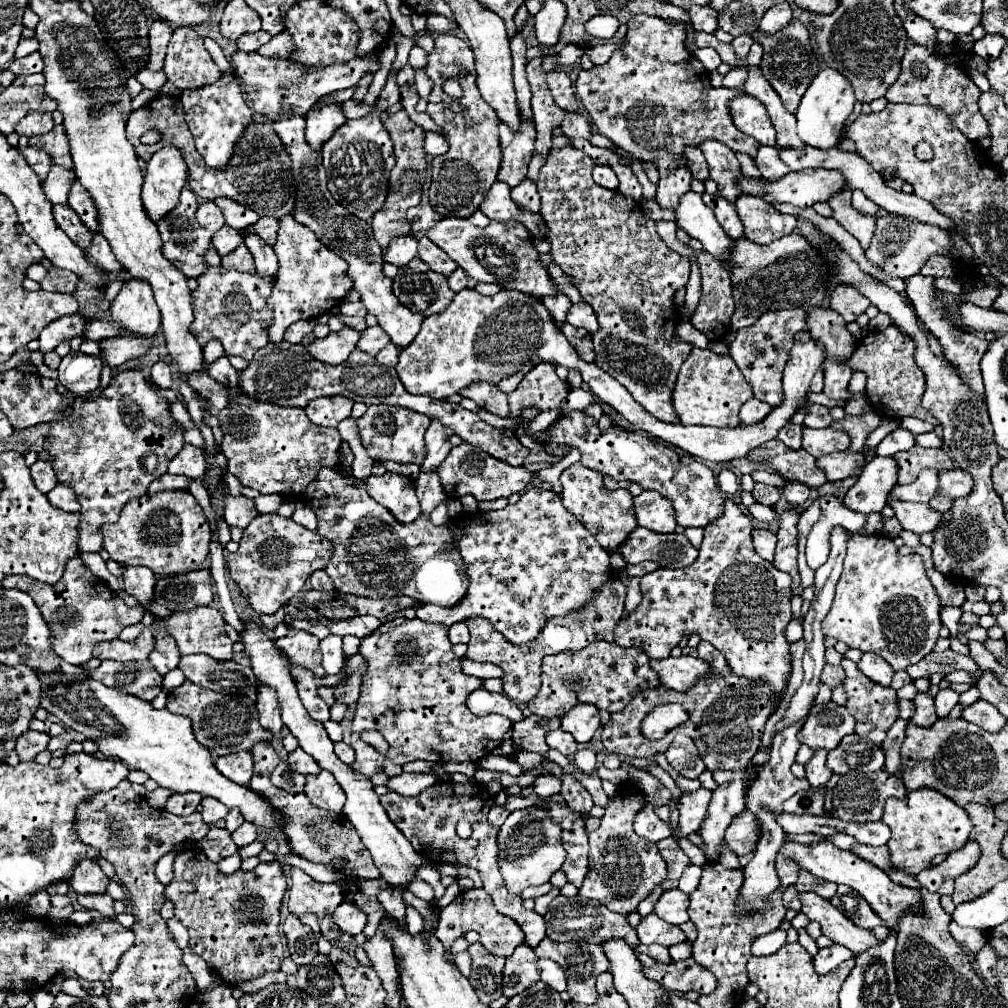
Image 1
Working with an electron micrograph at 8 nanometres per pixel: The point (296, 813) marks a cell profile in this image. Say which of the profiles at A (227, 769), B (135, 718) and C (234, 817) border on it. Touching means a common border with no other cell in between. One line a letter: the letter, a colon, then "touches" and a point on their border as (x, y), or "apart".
A: touches (253, 766)
B: touches (272, 805)
C: apart

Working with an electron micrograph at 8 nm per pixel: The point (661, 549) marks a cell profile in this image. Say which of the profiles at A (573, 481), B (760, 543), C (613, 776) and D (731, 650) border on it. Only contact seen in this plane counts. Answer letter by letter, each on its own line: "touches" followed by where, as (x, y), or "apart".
A: touches (628, 538)
B: apart
C: apart
D: touches (682, 567)

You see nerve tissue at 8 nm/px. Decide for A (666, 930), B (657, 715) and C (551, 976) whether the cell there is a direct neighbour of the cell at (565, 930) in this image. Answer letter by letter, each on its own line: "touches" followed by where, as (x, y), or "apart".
A: touches (637, 935)
B: apart
C: apart

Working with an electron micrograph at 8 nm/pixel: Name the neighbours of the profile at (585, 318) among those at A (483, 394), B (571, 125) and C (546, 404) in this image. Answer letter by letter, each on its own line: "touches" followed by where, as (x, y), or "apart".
A: apart
B: apart
C: apart

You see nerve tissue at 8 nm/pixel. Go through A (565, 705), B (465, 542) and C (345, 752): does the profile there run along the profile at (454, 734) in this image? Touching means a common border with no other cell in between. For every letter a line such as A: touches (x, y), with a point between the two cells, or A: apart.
A: apart
B: touches (433, 621)
C: touches (354, 753)

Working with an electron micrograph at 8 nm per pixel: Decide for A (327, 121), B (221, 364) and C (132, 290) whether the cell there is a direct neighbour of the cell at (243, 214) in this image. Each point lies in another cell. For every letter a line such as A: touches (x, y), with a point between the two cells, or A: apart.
A: apart
B: apart
C: apart

